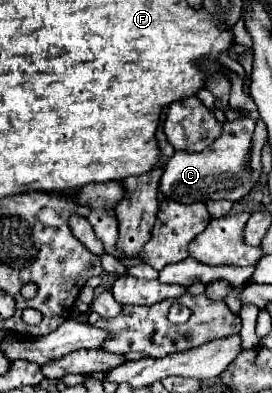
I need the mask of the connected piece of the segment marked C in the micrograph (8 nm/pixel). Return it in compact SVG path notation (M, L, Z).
M215 107L212 112L215 118L223 123L221 137L215 139L201 153L175 151L159 181L159 193L163 199L171 199L179 203L197 203L197 201L211 201L211 199L239 201L251 191L253 187L251 175L243 173L243 165L249 155L255 121L251 117L239 117L235 121L227 121L221 110Z

